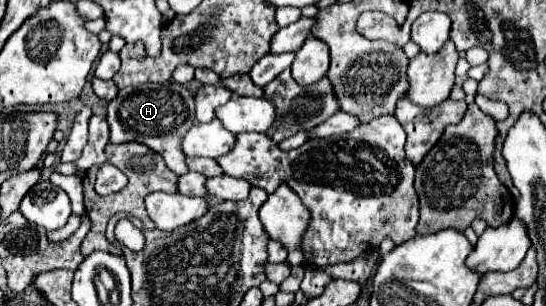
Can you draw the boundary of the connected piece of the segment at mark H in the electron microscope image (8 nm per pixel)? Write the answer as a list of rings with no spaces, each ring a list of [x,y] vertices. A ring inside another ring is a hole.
[[[171,81],[171,83],[163,83],[163,85],[145,83],[145,85],[137,85],[137,87],[125,87],[117,93],[117,97],[113,101],[107,103],[107,121],[109,121],[109,127],[111,127],[111,143],[113,145],[133,143],[133,141],[143,143],[149,149],[157,151],[165,159],[165,165],[173,173],[183,175],[183,173],[189,171],[185,167],[185,155],[181,151],[181,139],[185,137],[185,131],[189,131],[189,127],[193,127],[195,119],[193,119],[193,95],[185,85],[179,85],[179,83]]]

